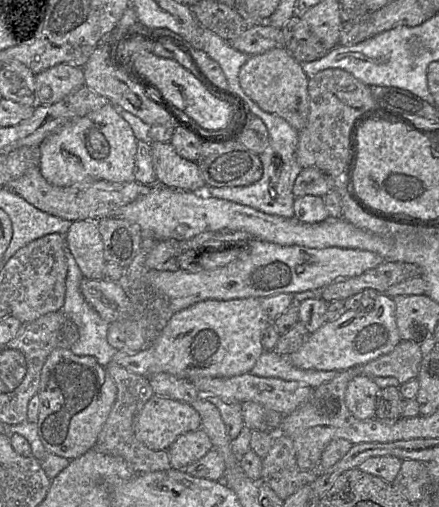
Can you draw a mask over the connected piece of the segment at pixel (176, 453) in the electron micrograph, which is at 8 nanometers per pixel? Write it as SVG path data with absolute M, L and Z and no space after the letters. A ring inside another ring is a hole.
M202 428L182 434L167 450L171 468L184 470L212 448L211 440Z

